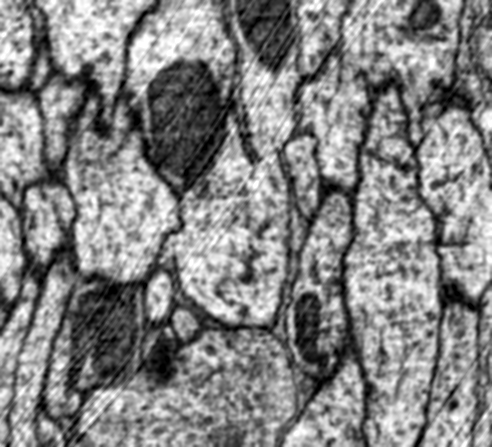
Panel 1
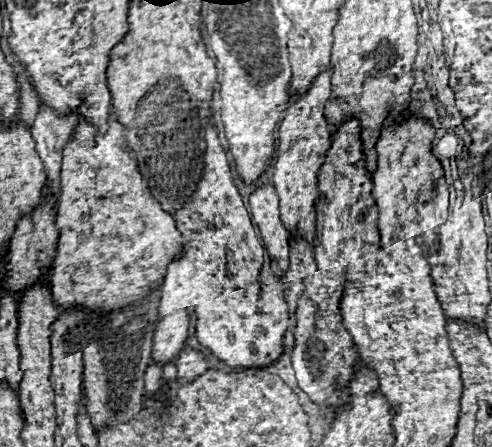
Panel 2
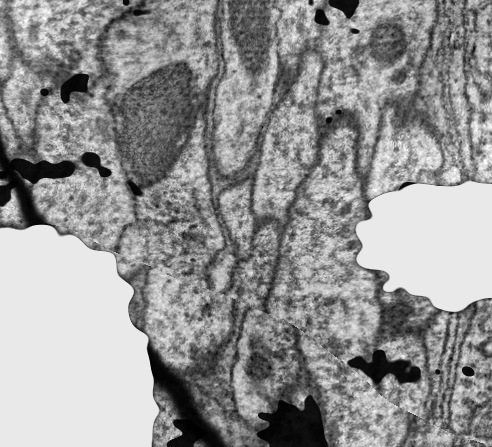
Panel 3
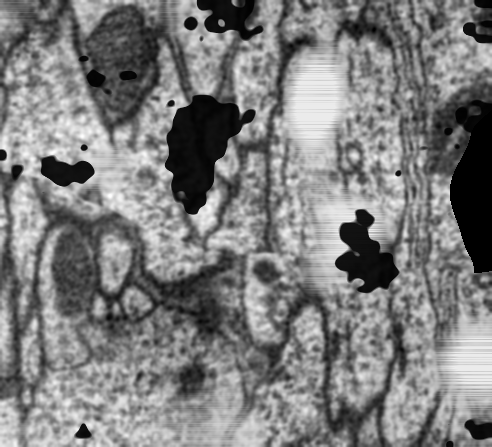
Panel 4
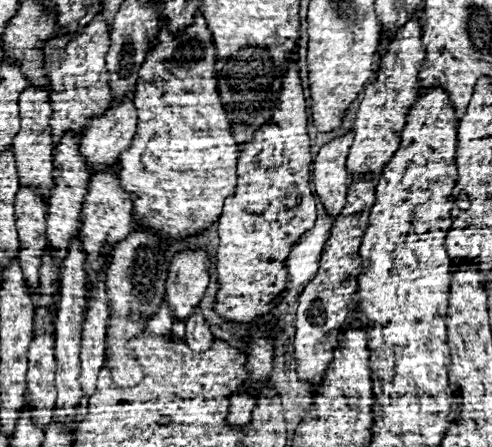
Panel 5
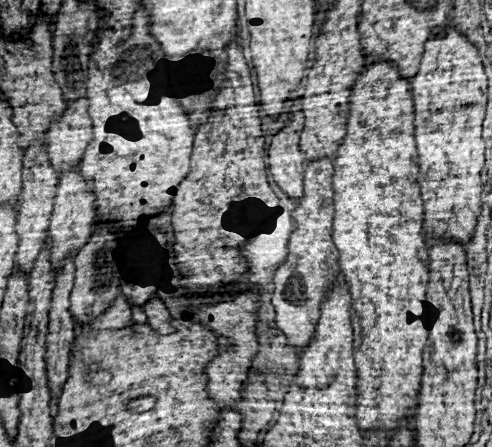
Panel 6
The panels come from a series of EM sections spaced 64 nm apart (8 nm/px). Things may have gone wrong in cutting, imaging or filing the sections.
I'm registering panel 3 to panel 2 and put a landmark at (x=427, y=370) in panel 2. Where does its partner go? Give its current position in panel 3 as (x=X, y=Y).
(x=375, y=413)

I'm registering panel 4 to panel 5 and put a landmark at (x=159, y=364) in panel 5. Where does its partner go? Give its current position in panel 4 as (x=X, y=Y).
(x=100, y=342)

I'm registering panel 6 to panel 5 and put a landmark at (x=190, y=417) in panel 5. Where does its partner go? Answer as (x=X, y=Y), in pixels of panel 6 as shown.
(x=170, y=393)

